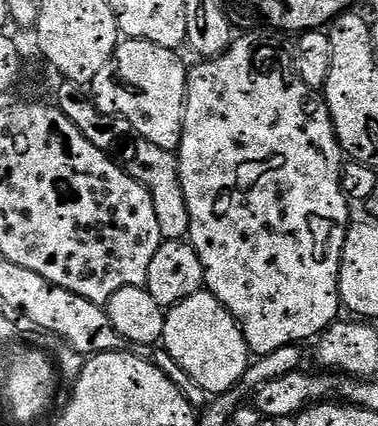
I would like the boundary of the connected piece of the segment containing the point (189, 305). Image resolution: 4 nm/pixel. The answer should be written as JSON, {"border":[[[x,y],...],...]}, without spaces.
{"border":[[[207,289],[199,290],[165,313],[162,346],[209,396],[235,391],[236,385],[239,387],[243,383],[250,365],[250,351],[246,336],[242,336],[242,328]]]}

